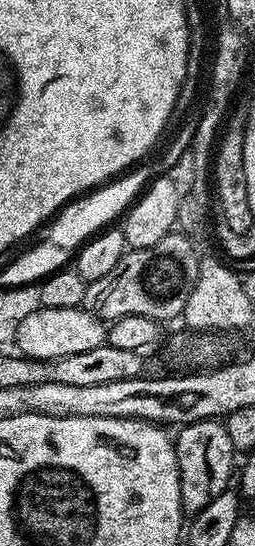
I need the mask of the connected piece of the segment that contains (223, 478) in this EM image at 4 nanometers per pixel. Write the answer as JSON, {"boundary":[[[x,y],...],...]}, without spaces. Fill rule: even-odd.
{"boundary":[[[202,420],[182,425],[174,437],[175,453],[179,456],[179,481],[184,513],[194,514],[208,506],[213,498],[229,488],[232,483],[231,467],[237,453],[229,442],[226,423],[219,420]],[[179,432],[179,436],[178,436]]]}

